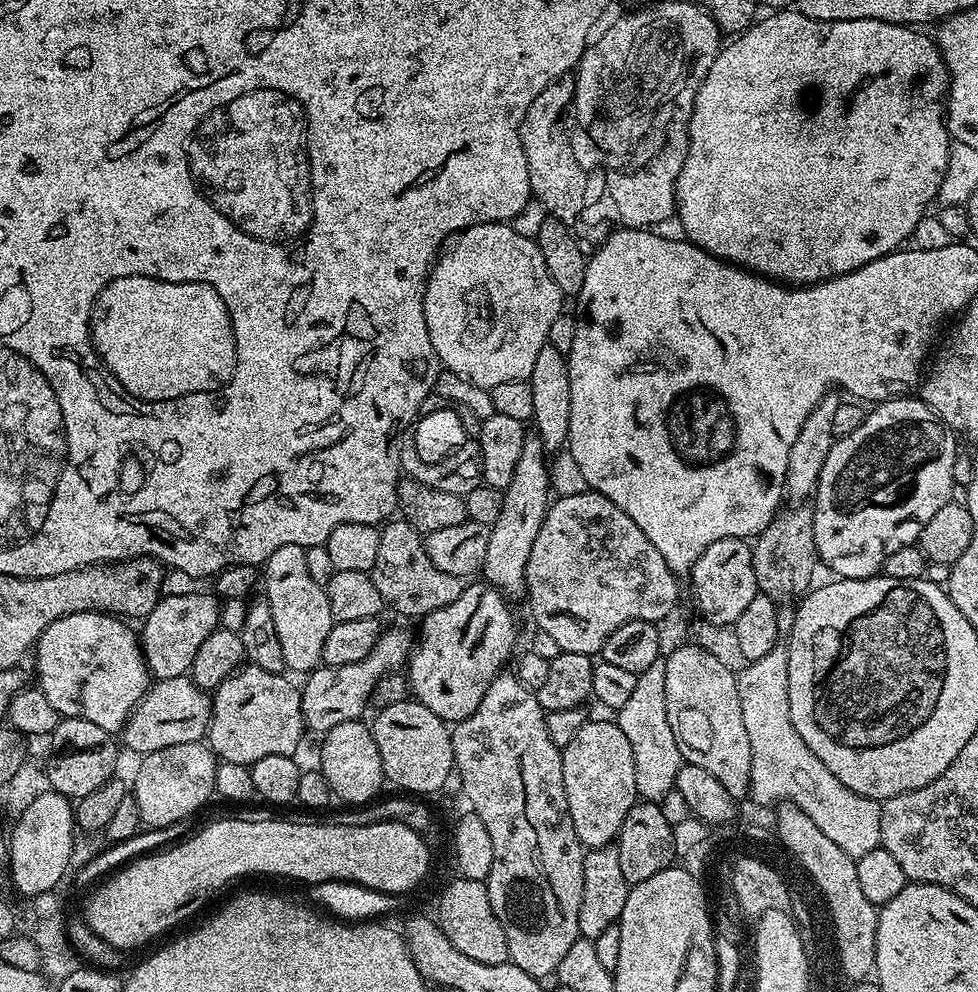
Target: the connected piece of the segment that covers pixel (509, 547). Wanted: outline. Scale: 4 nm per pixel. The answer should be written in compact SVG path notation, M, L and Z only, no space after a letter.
M529 435L522 446L522 455L518 457L518 466L514 466L514 478L510 478L510 486L503 489L502 514L498 514L498 518L488 530L482 576L487 583L508 598L525 595L524 567L530 558L530 546L534 546L534 538L538 538L538 530L548 513L550 464L544 459L544 443L539 436Z

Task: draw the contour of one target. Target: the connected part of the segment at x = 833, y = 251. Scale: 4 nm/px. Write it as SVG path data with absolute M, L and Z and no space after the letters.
M776 10L763 20L757 19L755 23L744 29L735 38L721 47L719 54L714 58L714 66L706 74L698 94L694 98L694 110L690 118L690 130L688 131L688 153L686 162L682 162L682 170L676 179L676 210L675 215L680 216L680 224L684 227L683 235L692 243L697 244L702 250L706 250L711 256L717 256L719 260L737 265L745 270L751 270L758 276L767 276L769 280L774 280L789 286L807 286L817 284L823 280L829 280L832 276L841 276L847 272L858 270L878 258L888 256L891 252L897 251L900 244L911 241L914 226L929 211L928 203L935 201L940 195L942 178L946 178L946 164L948 155L952 149L948 134L948 122L946 119L946 97L948 95L948 67L944 65L944 56L940 48L936 45L935 39L931 35L923 36L923 31L912 26L902 24L891 24L881 20L815 20L799 10Z

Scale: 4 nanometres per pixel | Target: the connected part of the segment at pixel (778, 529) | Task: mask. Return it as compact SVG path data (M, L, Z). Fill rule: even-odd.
M808 506L788 507L792 508L786 509L785 507L777 511L770 526L759 529L751 545L754 578L759 595L769 596L772 600L784 600L780 602L792 602L803 597L813 587L812 575L815 574L816 568L818 569L812 508Z

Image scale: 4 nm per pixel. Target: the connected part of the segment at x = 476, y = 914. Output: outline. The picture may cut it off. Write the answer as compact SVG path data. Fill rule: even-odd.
M455 879L445 886L444 893L440 896L438 923L442 934L450 938L450 943L460 953L467 954L478 962L486 962L490 966L509 963L506 930L502 930L502 922L498 922L494 906L490 906L487 883L483 880Z

